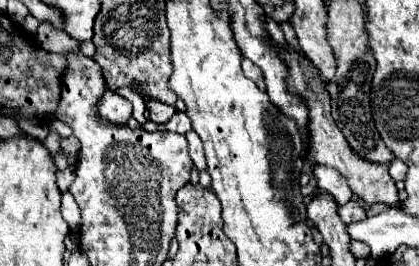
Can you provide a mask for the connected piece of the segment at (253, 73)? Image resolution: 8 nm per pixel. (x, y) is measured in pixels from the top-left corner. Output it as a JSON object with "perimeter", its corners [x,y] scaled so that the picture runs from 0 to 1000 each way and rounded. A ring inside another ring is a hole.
{"perimeter":[[[580,222],[580,274],[585,274],[599,305],[609,305],[609,312],[613,312],[613,327],[618,327],[623,342],[632,342],[628,274],[623,274],[623,259],[618,259],[613,244],[604,244],[594,222]]]}

